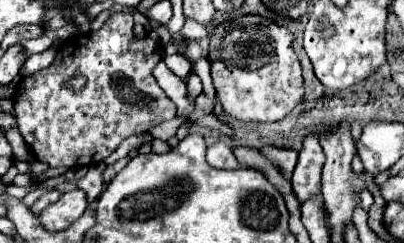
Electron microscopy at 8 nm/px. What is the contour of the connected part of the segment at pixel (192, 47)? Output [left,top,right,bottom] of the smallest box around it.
[183,40,201,68]

